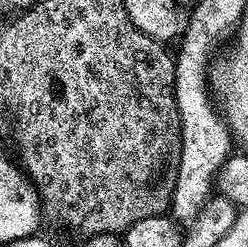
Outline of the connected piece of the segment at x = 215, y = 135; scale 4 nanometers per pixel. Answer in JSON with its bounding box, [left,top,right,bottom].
[171,46,232,222]

